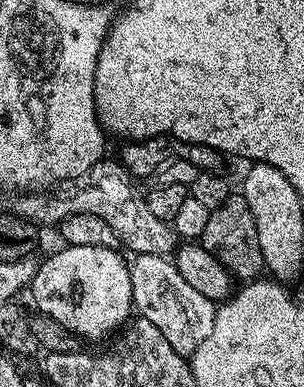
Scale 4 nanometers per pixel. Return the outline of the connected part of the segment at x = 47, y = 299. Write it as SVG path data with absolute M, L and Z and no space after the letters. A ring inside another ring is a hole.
M61 246L54 256L42 259L31 285L36 311L55 318L82 341L112 337L134 311L129 264L119 253L117 248L103 246Z

